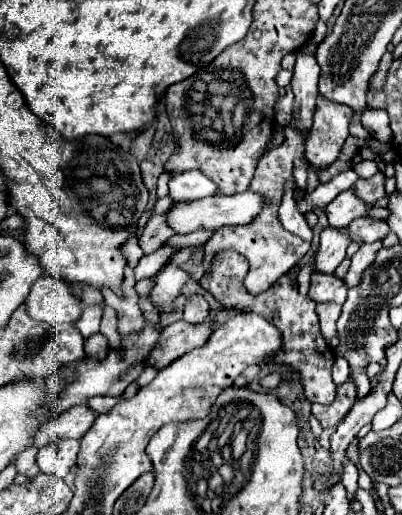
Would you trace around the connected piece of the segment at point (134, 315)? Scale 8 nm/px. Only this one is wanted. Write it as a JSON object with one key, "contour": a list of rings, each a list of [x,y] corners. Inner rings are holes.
{"contour":[[[124,278],[122,292],[126,296],[122,300],[112,290],[104,292],[104,302],[108,306],[112,306],[118,314],[118,332],[122,336],[136,334],[136,332],[144,330],[144,318],[138,308],[138,294],[134,290],[134,284],[136,284],[136,278]]]}

